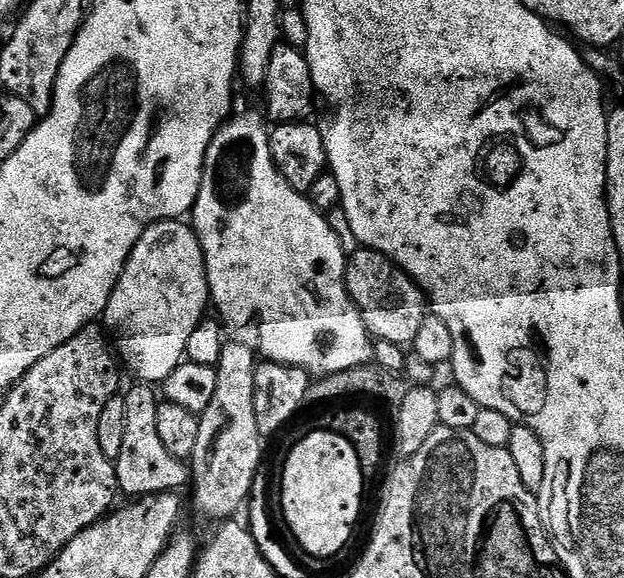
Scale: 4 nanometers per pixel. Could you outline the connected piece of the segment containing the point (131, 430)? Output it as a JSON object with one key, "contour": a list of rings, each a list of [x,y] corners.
{"contour":[[[133,383],[129,390],[124,390],[125,434],[123,448],[119,450],[114,465],[118,488],[130,497],[152,496],[158,493],[180,490],[190,480],[188,466],[172,456],[167,447],[159,440],[159,431],[155,427],[155,411],[159,404],[159,393],[152,384]]]}

